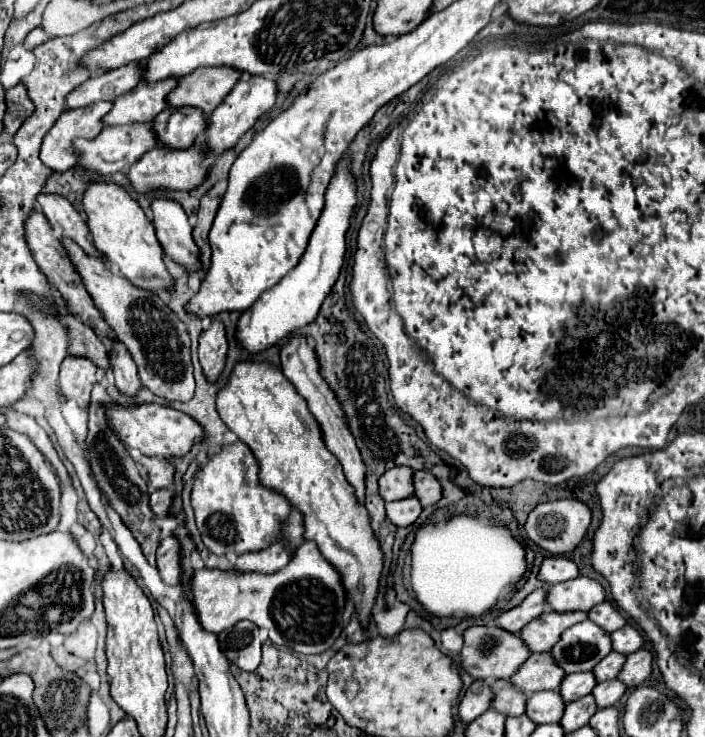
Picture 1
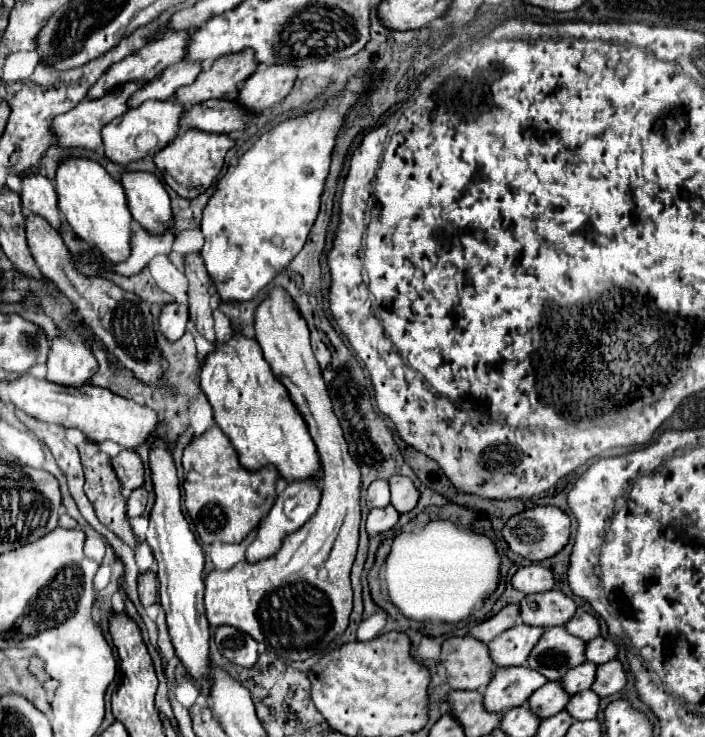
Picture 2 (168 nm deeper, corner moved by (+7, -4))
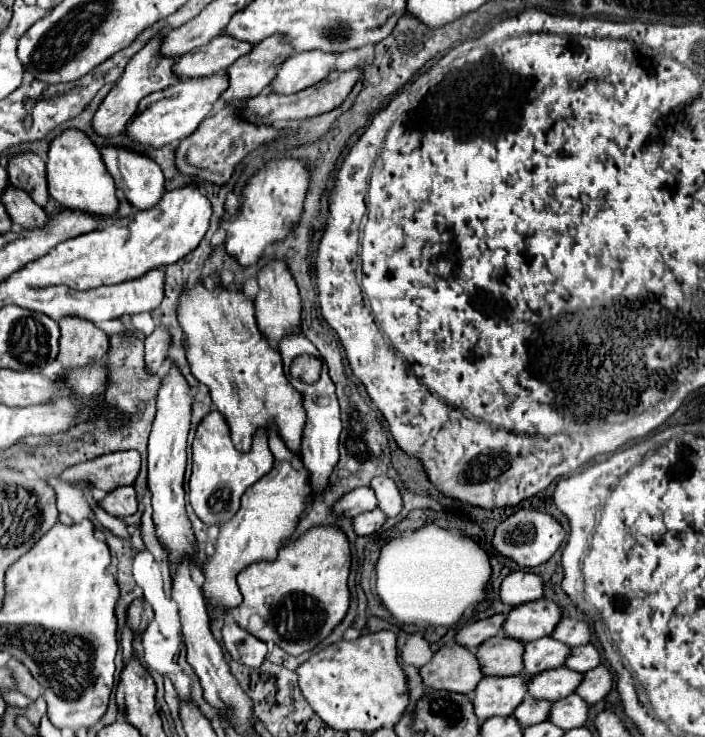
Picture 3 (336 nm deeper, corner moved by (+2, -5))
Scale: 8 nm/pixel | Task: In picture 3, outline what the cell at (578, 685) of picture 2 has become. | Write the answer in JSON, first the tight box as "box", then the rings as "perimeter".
{"box":[529,669,581,701],"perimeter":[[[547,669],[545,673],[537,673],[537,677],[529,677],[529,695],[533,699],[545,701],[559,701],[571,693],[575,693],[577,685],[581,683],[581,673],[571,669]]]}

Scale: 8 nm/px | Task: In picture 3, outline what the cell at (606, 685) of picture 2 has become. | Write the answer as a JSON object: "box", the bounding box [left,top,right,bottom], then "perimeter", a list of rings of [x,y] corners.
{"box":[577,665,611,705],"perimeter":[[[603,665],[583,673],[583,681],[577,687],[577,695],[583,697],[583,701],[589,705],[601,701],[609,691],[611,691],[611,673]]]}

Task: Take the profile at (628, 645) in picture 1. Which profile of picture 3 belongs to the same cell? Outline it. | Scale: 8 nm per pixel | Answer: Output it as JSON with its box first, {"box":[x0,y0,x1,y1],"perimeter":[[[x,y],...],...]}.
{"box":[565,643,599,673],"perimeter":[[[591,643],[573,647],[565,661],[565,667],[573,669],[577,673],[585,673],[589,669],[595,669],[597,665],[599,665],[599,651]]]}

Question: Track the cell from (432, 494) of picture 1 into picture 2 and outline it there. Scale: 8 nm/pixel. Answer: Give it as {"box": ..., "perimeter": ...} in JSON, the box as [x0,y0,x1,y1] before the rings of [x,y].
{"box":[390,476,420,512],"perimeter":[[[392,476],[390,492],[392,492],[392,506],[398,512],[410,512],[412,508],[416,508],[420,500],[420,492],[416,490],[414,482],[408,476]]]}

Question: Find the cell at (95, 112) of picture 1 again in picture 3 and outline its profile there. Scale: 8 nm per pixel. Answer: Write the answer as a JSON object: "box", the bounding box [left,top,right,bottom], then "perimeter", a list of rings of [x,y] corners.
{"box":[93,35,177,137],"perimeter":[[[163,35],[153,37],[153,41],[149,41],[149,45],[145,45],[137,55],[131,57],[129,65],[125,67],[125,75],[121,77],[121,81],[115,83],[115,87],[109,91],[109,95],[103,99],[103,103],[99,105],[95,117],[93,117],[93,129],[103,135],[103,137],[113,137],[117,133],[121,133],[127,123],[131,121],[131,117],[137,111],[137,103],[153,93],[153,91],[161,91],[167,89],[169,85],[173,85],[177,81],[177,75],[173,73],[173,57],[165,57],[161,55],[161,43],[163,43]]]}

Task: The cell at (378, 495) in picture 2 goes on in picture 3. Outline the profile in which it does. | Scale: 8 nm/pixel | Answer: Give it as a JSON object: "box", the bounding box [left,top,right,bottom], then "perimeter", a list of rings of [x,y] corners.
{"box":[331,487,377,519],"perimeter":[[[357,487],[353,491],[349,491],[347,495],[343,495],[339,501],[333,503],[331,513],[337,517],[345,517],[345,519],[353,519],[365,511],[373,511],[377,509],[377,499],[373,495],[373,491],[369,487]]]}

